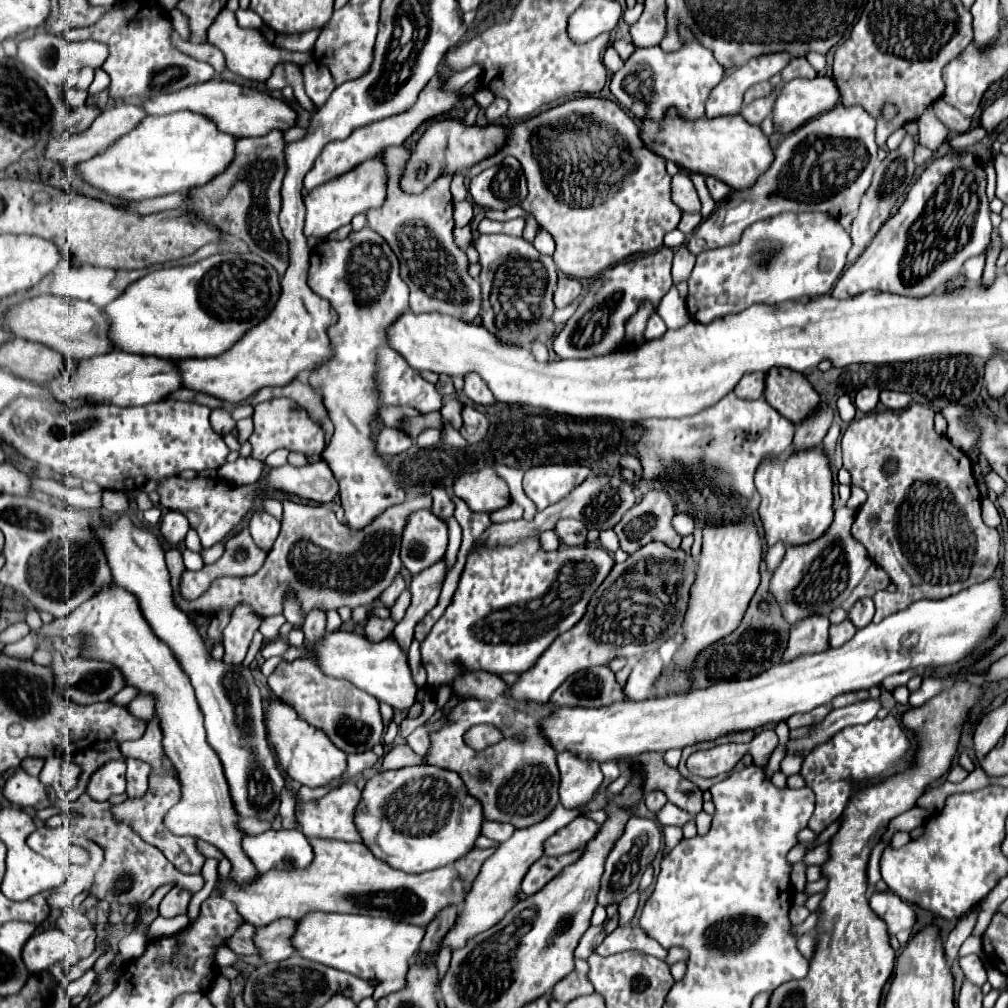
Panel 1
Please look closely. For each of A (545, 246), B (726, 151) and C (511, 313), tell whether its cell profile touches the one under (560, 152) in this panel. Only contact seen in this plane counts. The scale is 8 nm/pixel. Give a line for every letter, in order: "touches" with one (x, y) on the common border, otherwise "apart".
A: touches (551, 236)
B: touches (645, 145)
C: touches (556, 265)

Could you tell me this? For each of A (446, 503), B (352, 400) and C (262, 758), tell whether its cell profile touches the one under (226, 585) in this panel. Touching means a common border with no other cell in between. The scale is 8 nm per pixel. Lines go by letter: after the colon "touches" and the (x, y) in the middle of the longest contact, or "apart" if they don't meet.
A: touches (432, 500)
B: touches (374, 520)
C: touches (171, 585)

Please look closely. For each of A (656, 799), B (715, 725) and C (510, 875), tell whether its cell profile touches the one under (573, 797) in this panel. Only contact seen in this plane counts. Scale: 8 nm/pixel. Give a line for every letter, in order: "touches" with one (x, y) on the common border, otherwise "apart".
A: apart
B: touches (578, 758)
C: touches (569, 808)

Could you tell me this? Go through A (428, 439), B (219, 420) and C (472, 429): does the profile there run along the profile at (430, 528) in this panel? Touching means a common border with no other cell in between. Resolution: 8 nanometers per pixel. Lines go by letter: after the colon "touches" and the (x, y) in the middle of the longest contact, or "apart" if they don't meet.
A: apart
B: apart
C: apart

